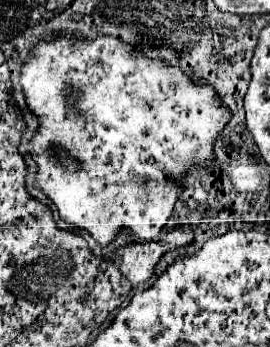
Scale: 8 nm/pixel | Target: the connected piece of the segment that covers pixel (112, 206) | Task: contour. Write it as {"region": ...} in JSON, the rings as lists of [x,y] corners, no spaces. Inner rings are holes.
{"region":[[[73,33],[73,35],[59,35],[53,41],[41,39],[31,49],[25,63],[21,65],[21,87],[23,87],[27,109],[39,119],[39,131],[27,143],[27,151],[37,163],[35,187],[41,189],[45,193],[45,197],[55,203],[59,217],[63,221],[67,221],[69,225],[75,225],[79,229],[85,229],[101,247],[107,247],[121,231],[131,231],[131,235],[137,239],[157,239],[159,231],[165,227],[165,223],[169,221],[169,217],[173,213],[173,207],[175,207],[179,193],[185,189],[185,173],[193,167],[201,167],[201,169],[209,169],[209,171],[213,169],[213,161],[215,161],[213,143],[231,119],[229,107],[225,107],[225,103],[219,99],[213,85],[193,81],[189,75],[185,75],[181,71],[181,67],[169,65],[163,59],[149,59],[141,49],[131,49],[129,43],[115,39],[115,37],[109,37],[109,35],[85,39],[85,37],[77,37]],[[65,159],[75,159],[79,163],[79,171],[67,173],[63,167]]]}

